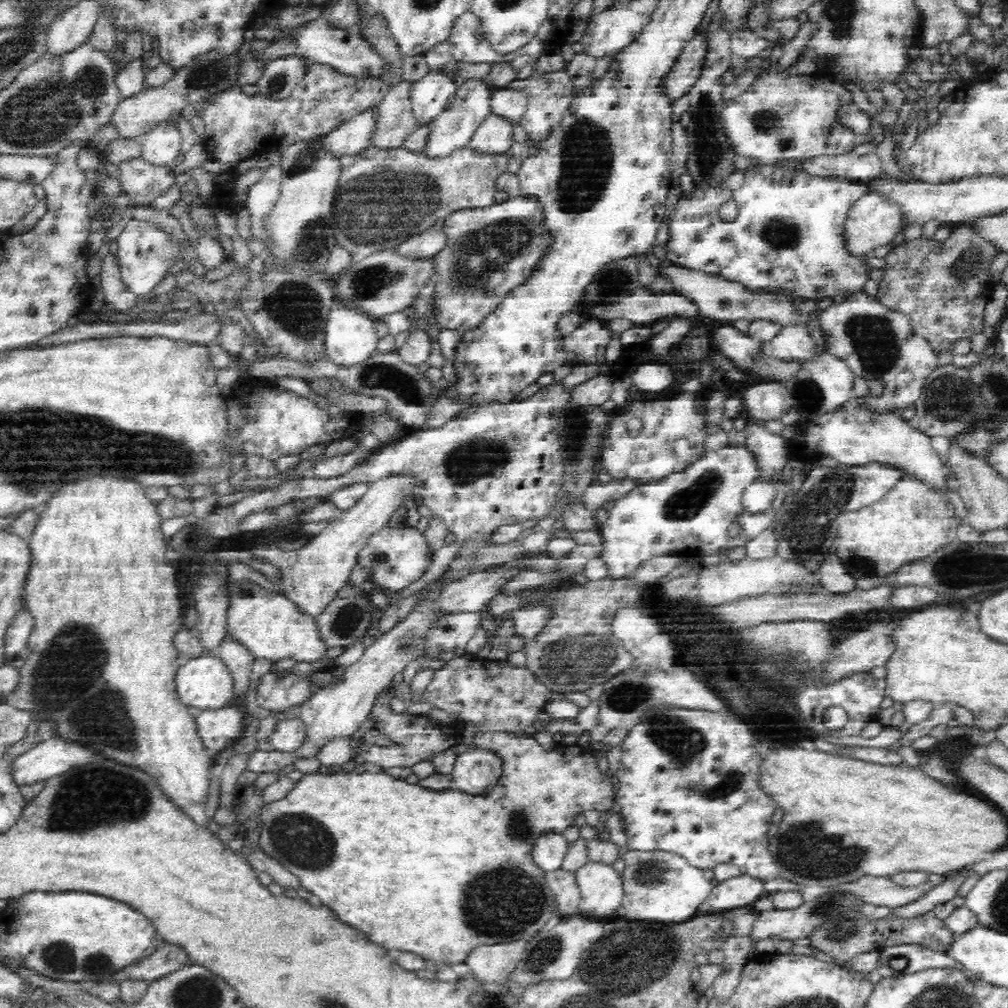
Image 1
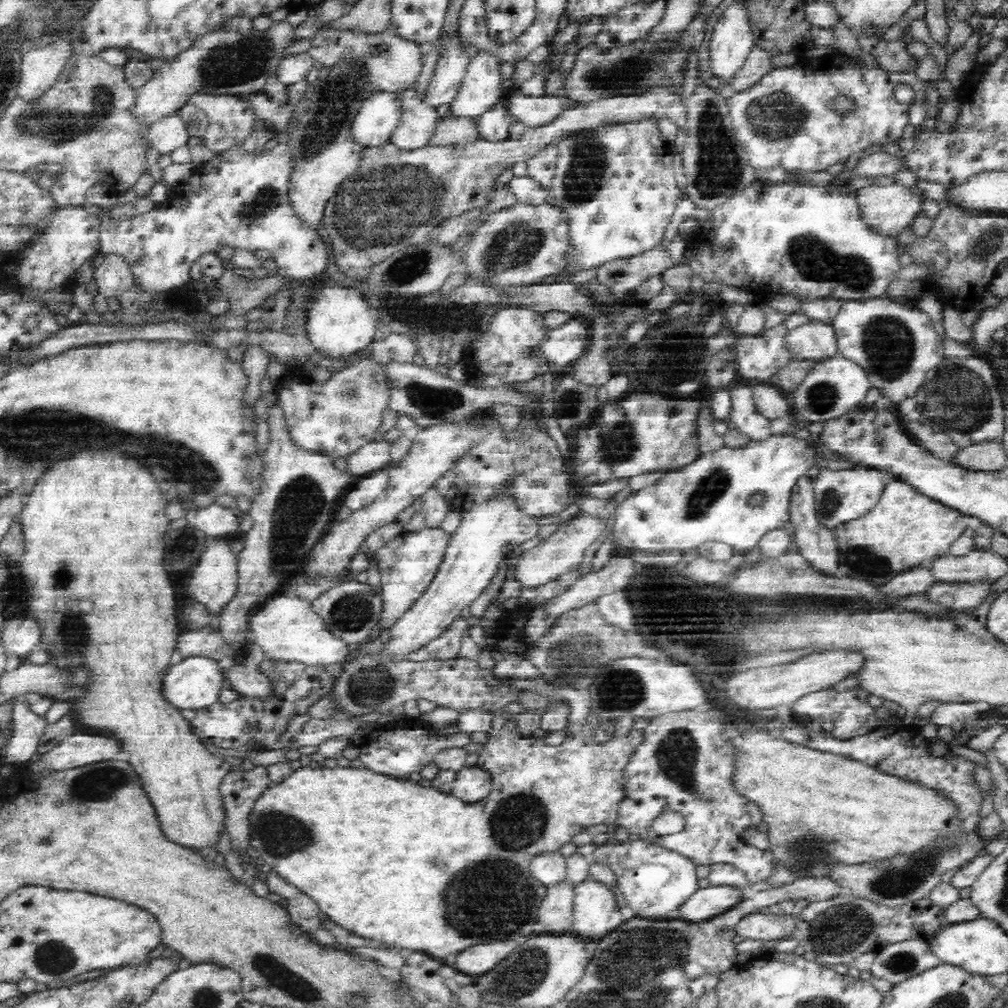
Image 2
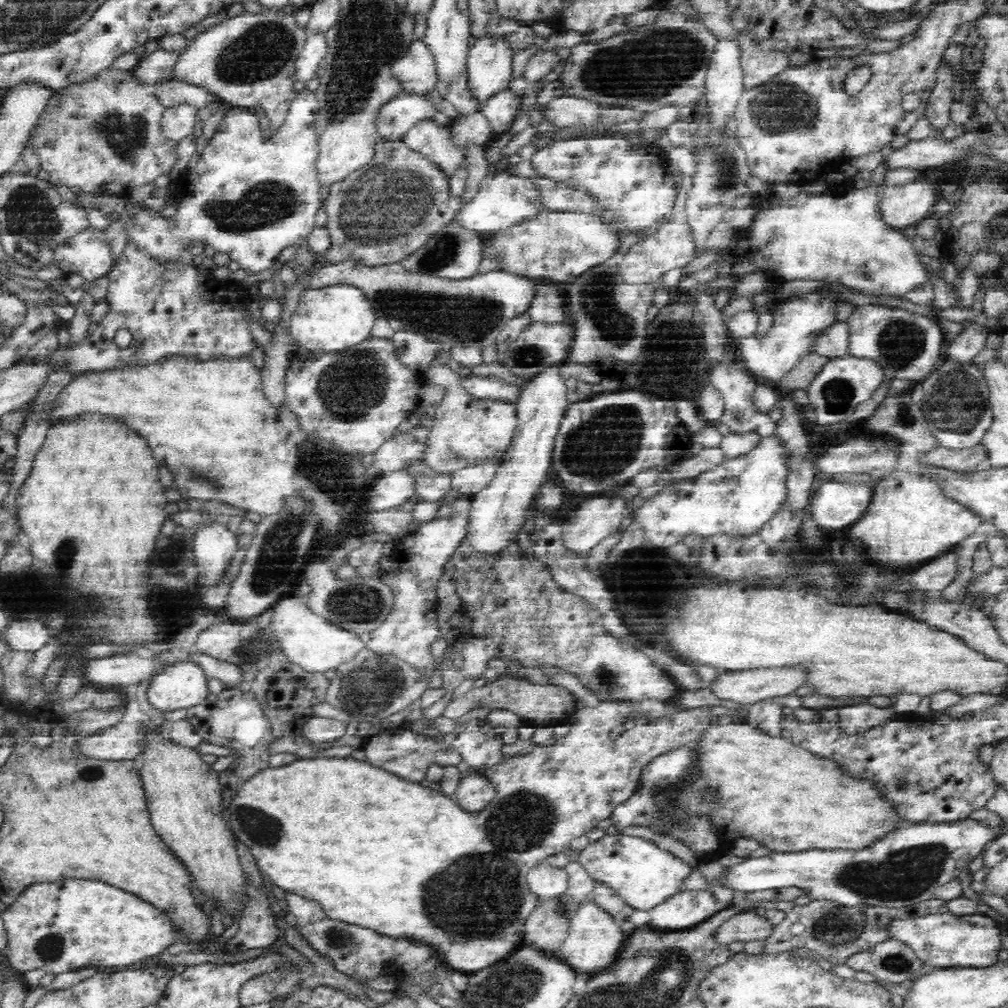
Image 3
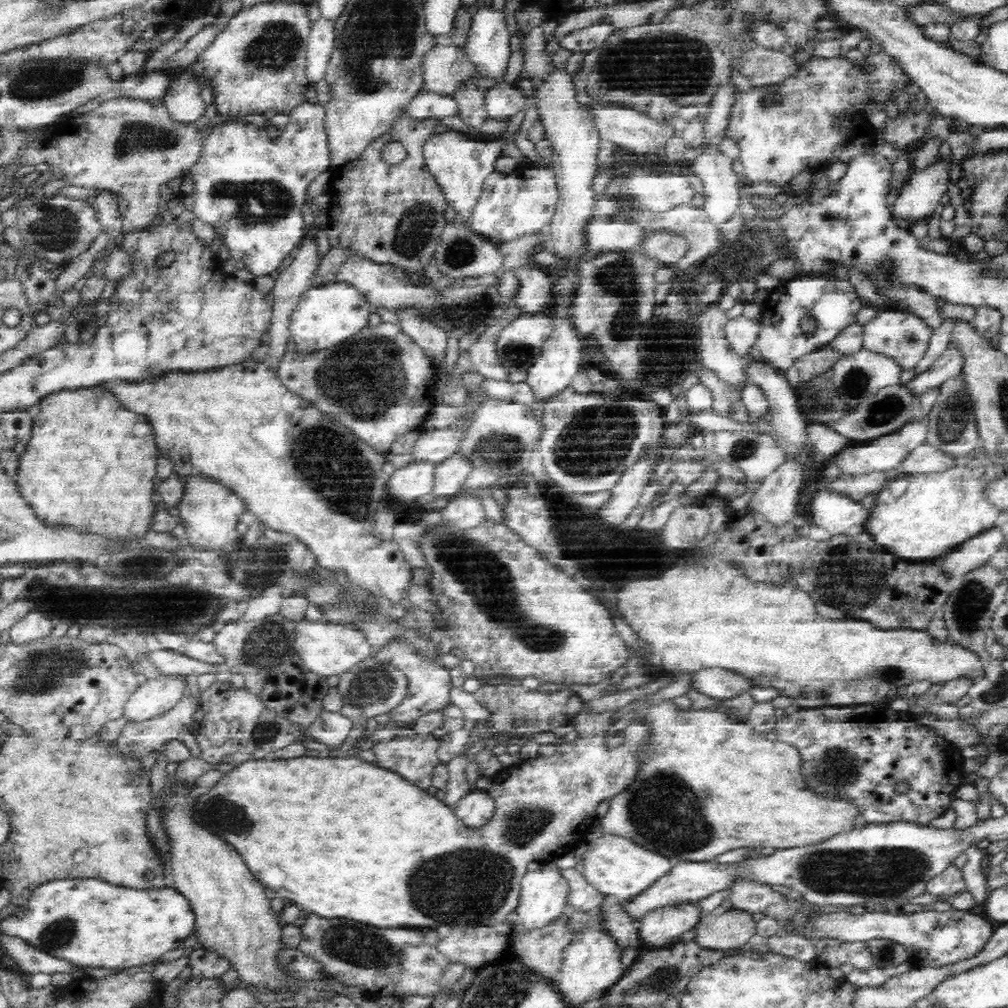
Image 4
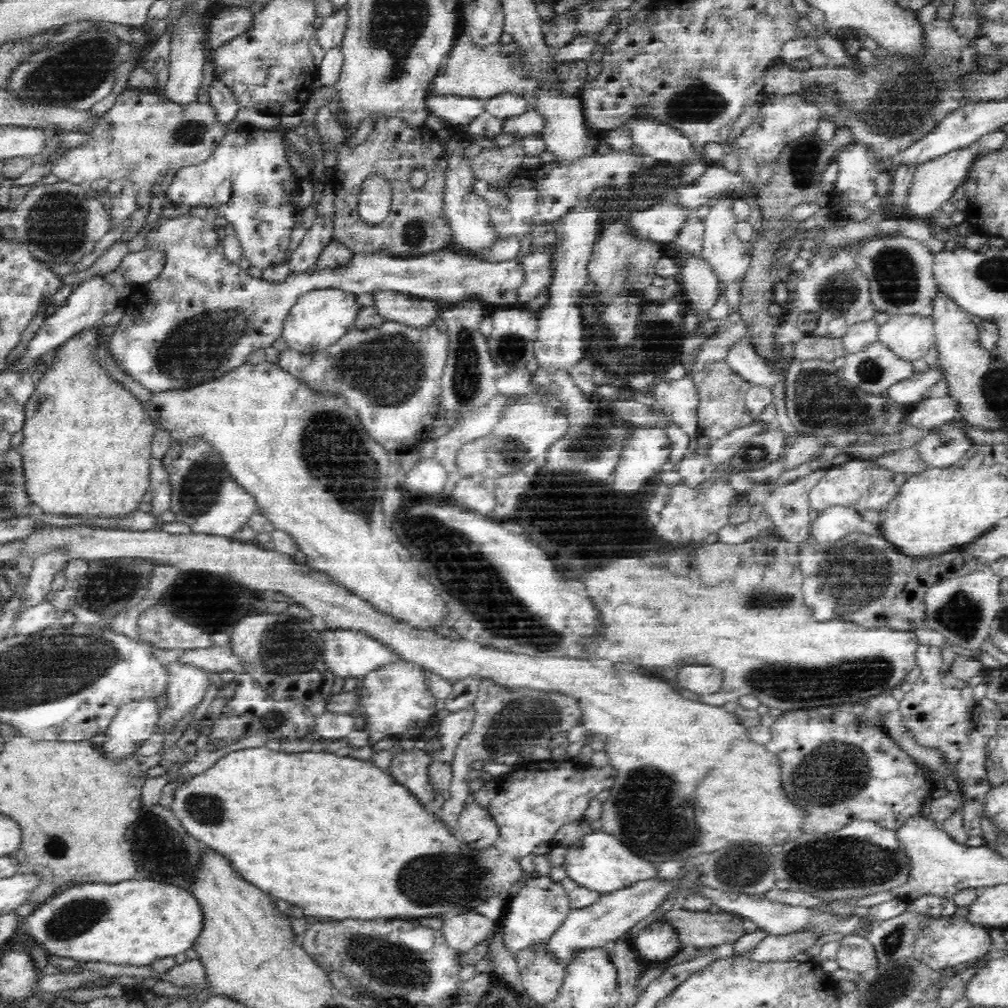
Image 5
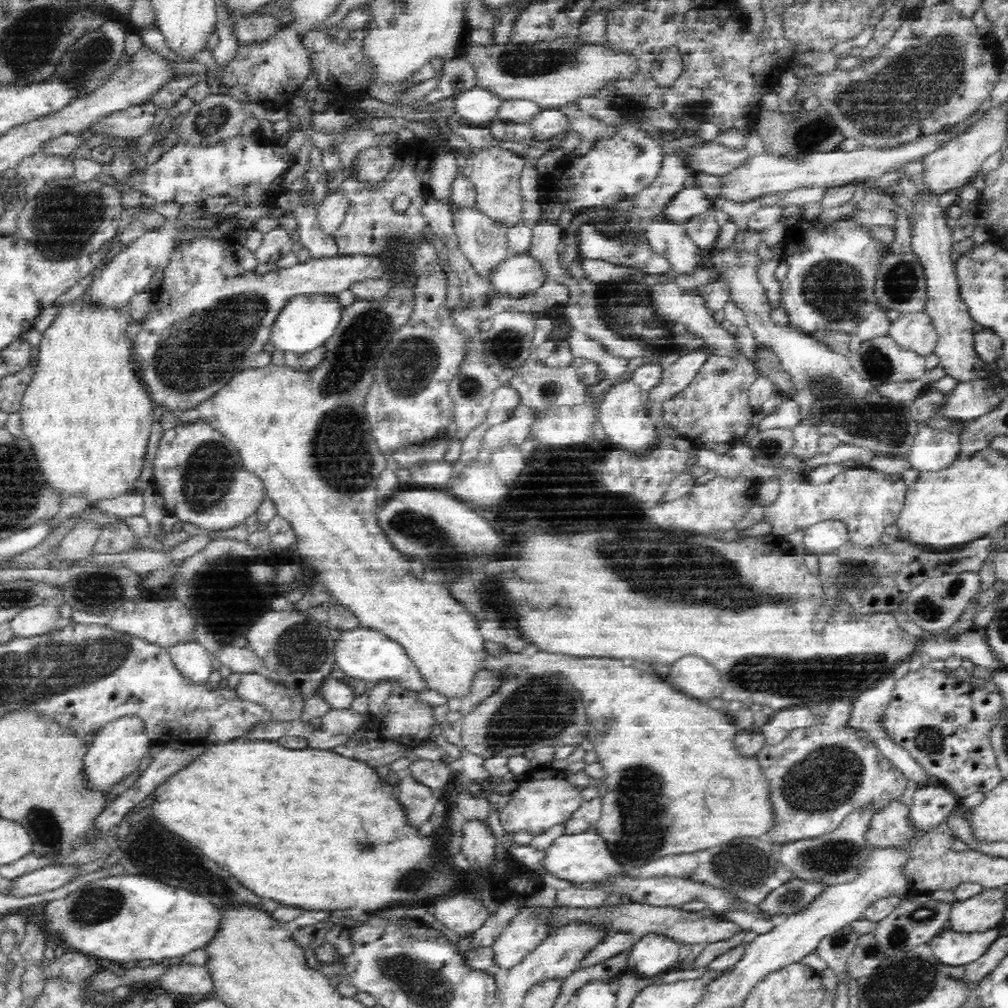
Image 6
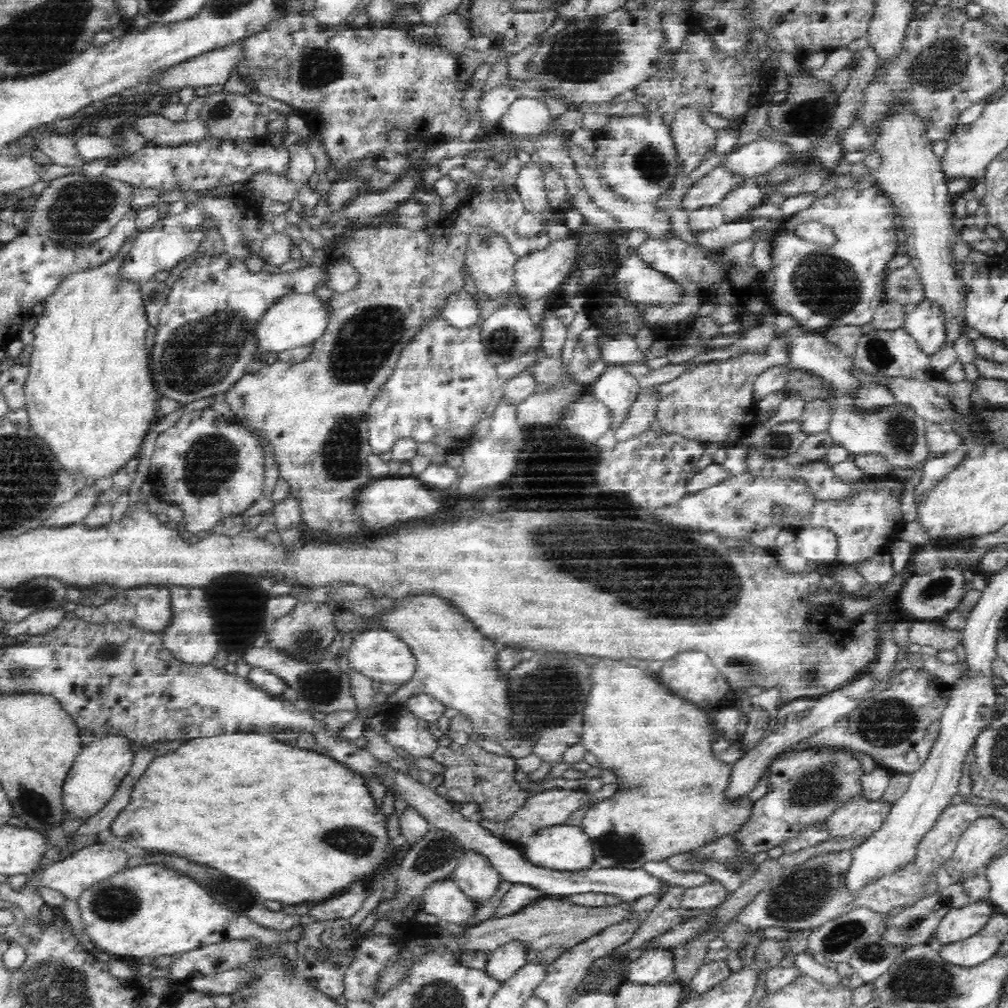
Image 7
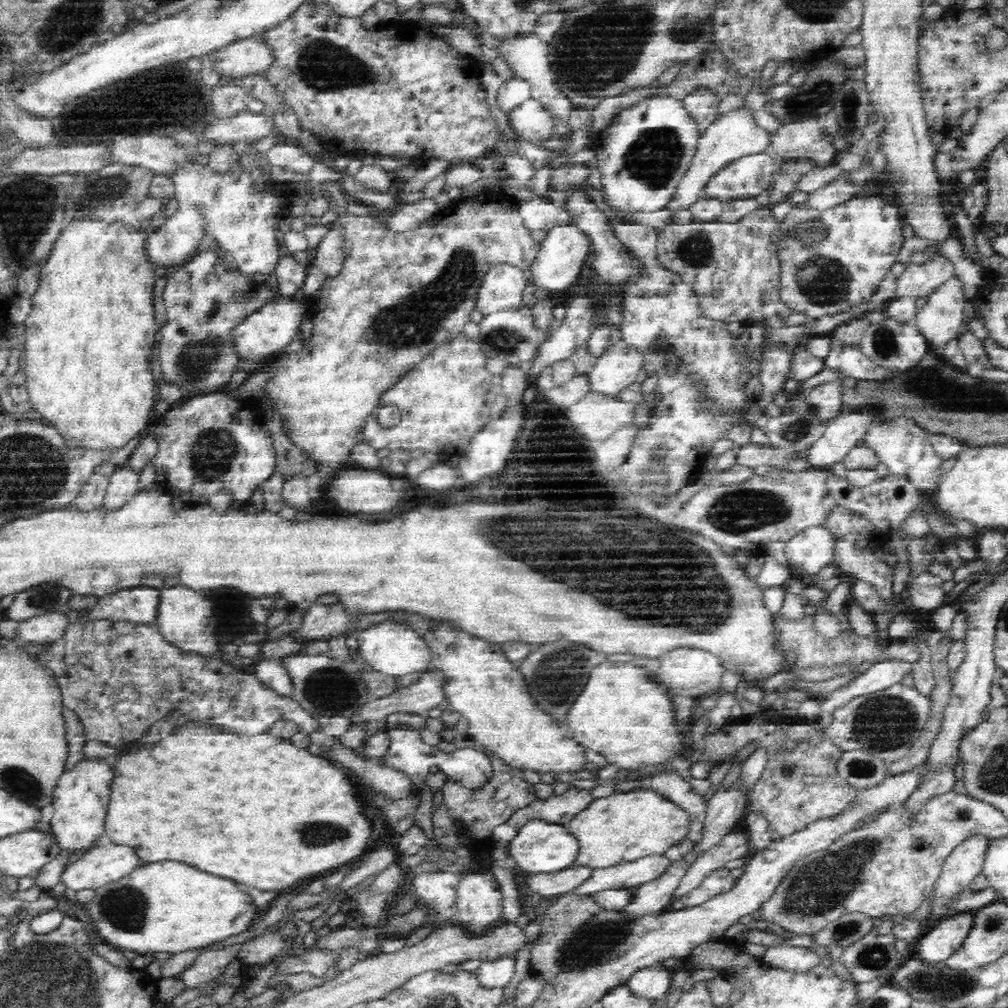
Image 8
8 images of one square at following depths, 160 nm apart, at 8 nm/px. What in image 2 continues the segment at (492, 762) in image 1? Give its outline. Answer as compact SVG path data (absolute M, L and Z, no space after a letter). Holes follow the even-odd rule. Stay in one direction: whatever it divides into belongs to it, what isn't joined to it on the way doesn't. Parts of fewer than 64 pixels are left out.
M472 765L458 769L456 774L451 792L463 803L477 803L492 792L493 780L486 768Z

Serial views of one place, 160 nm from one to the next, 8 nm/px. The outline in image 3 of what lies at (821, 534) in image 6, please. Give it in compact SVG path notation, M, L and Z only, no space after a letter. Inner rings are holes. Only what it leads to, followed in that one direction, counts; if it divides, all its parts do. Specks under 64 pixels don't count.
M827 480L816 488L808 504L813 521L822 531L851 527L865 515L873 489Z

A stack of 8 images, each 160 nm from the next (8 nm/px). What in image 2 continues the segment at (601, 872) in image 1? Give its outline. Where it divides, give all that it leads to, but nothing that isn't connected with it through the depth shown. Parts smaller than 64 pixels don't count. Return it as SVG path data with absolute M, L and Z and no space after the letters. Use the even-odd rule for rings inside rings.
M592 878L575 889L570 936L584 944L596 944L622 923L616 899Z

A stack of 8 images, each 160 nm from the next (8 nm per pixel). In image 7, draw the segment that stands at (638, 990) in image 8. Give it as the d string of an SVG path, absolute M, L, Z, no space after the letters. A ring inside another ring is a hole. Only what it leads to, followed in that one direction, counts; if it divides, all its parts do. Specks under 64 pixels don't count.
M646 951L629 964L626 981L639 985L655 985L668 982L674 970L670 951Z

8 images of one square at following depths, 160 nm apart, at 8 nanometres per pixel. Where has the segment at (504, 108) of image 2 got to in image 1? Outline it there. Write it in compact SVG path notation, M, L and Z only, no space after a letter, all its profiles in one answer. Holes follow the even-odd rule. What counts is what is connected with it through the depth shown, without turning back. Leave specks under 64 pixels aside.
M491 111L471 137L469 144L478 151L504 153L513 144L516 124Z

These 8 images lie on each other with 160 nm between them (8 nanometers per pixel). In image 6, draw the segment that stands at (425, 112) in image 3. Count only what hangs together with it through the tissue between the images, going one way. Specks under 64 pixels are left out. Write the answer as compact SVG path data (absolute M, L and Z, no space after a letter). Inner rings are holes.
M474 86L455 97L456 115L465 117L472 125L488 127L498 119L504 97L486 87Z

